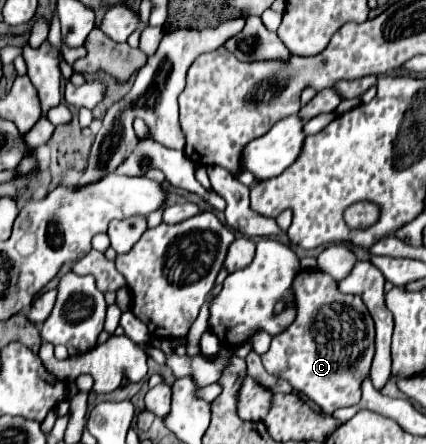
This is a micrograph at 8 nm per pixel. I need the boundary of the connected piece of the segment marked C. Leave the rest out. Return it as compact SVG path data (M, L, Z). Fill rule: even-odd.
M302 269L292 283L296 319L278 335L272 337L270 349L260 355L264 369L270 375L286 379L294 391L304 393L324 413L334 413L340 407L350 407L360 401L362 381L370 373L374 357L374 321L358 295L344 295L338 289L338 281L320 269Z

